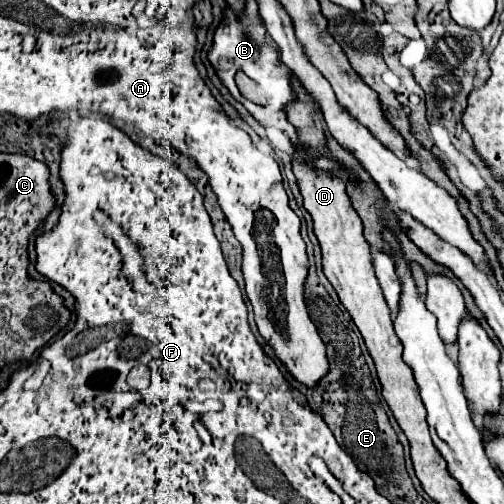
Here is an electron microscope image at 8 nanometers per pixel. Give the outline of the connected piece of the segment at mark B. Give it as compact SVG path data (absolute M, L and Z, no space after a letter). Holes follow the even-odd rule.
M249 1L249 17L241 17L241 21L237 21L237 17L233 17L233 13L227 13L227 23L229 23L229 31L215 31L213 37L213 47L209 51L209 61L215 67L217 75L223 79L223 83L227 85L227 89L231 91L231 95L241 101L247 111L263 125L263 127L277 127L281 129L285 135L289 135L289 139L293 143L297 143L297 133L295 127L289 125L287 117L285 117L285 105L289 101L293 101L295 93L289 85L289 77L287 71L283 69L283 63L279 61L279 53L275 49L271 49L271 45L265 41L265 27L257 21L257 17L253 17L253 13L257 13L257 5L253 5L253 1ZM241 71L245 73L249 79L253 79L255 83L259 83L263 89L267 89L269 95L269 105L257 105L253 101L249 101L247 97L241 95L237 83L235 83L235 73Z

